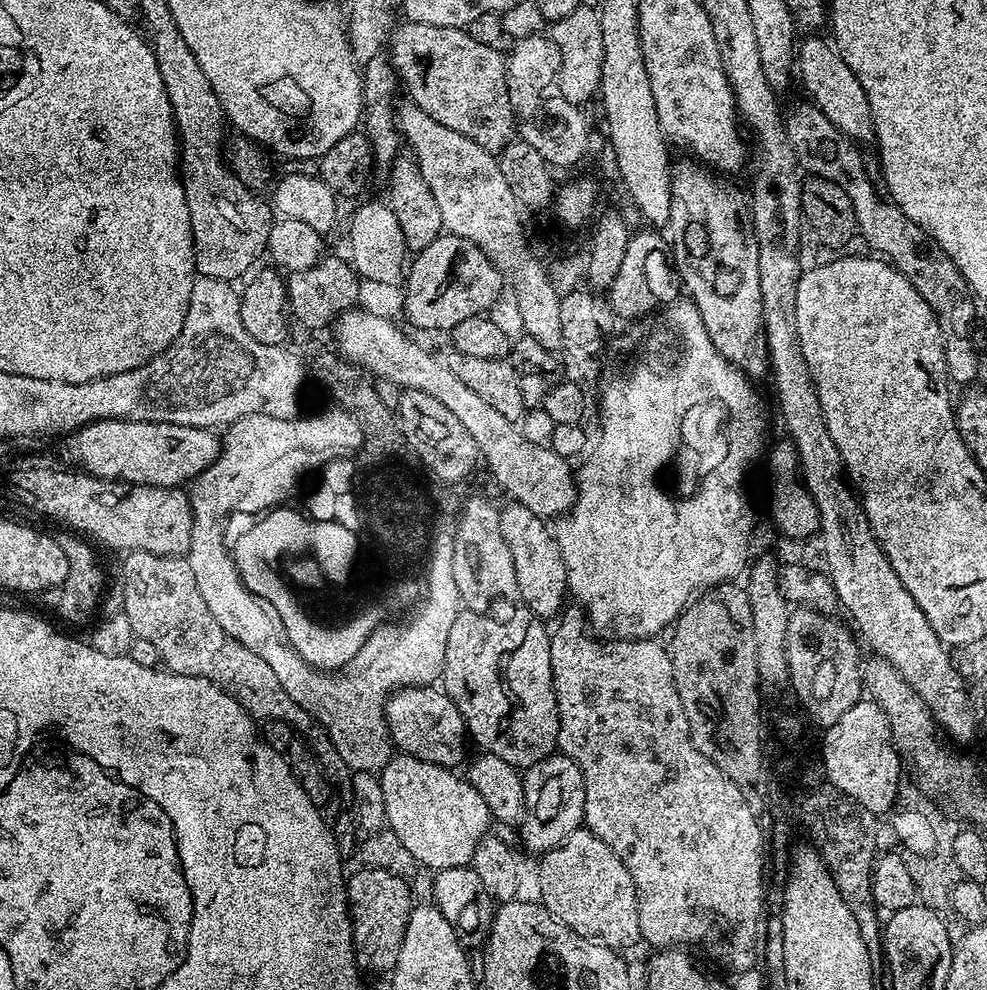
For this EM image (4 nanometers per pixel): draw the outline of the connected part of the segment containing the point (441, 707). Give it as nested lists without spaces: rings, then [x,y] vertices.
[[[400,686],[385,699],[384,719],[390,739],[401,753],[455,769],[464,752],[466,729],[458,706],[448,693],[436,686]]]

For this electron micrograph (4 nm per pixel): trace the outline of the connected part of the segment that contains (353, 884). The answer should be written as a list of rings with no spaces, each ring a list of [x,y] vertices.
[[[357,867],[357,872],[347,877],[348,912],[352,916],[352,949],[356,951],[357,965],[365,973],[391,973],[398,962],[398,954],[402,950],[402,938],[406,938],[406,926],[410,922],[410,914],[414,907],[409,881],[400,876],[390,874],[386,870],[377,868]]]

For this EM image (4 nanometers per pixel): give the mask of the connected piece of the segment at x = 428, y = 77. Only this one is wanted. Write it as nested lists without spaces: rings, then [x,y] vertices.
[[[401,23],[392,34],[392,65],[401,85],[408,87],[412,103],[452,130],[499,154],[517,135],[508,103],[508,62],[499,47],[474,42],[467,30]]]

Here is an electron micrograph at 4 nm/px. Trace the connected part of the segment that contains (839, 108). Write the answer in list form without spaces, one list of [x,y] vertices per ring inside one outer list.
[[[808,38],[799,43],[796,59],[798,76],[801,76],[807,92],[812,96],[813,105],[818,107],[832,124],[850,140],[860,144],[866,141],[869,143],[875,137],[875,132],[866,92],[850,66],[846,65],[840,56],[840,52],[829,41],[826,42],[820,38]]]

